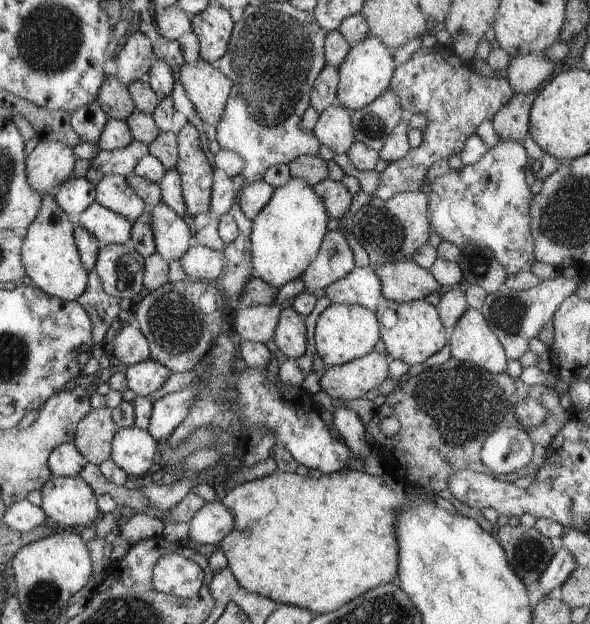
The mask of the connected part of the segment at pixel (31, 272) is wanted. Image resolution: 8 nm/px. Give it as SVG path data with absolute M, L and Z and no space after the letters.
M53 195L40 197L41 205L36 218L27 228L21 248L21 259L25 266L25 274L30 276L34 286L50 296L63 301L76 301L86 290L87 276L78 252L73 235L74 224L68 220L65 213Z

